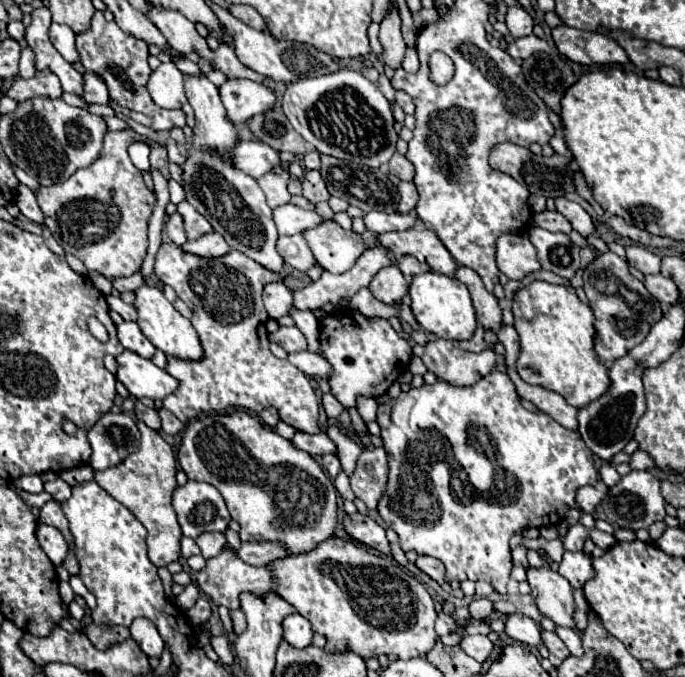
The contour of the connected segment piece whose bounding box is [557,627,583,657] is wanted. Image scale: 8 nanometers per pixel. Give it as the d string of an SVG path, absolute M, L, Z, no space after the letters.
M557 627L557 635L565 641L565 645L569 647L569 651L571 651L575 657L581 657L581 655L583 655L581 637L579 637L575 631L569 631L567 627Z

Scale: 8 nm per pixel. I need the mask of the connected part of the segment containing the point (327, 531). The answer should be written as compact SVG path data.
M247 411L209 415L203 421L187 423L179 447L179 465L189 479L211 483L223 495L231 517L241 525L241 541L277 539L281 543L289 543L297 553L307 553L333 537L337 529L337 489L333 481L307 451L297 449L291 441L265 427Z

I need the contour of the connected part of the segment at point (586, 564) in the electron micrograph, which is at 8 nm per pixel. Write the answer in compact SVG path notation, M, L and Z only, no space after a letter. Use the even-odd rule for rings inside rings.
M565 551L563 561L559 565L559 573L571 583L573 589L581 589L589 579L595 577L595 569L591 563L591 555Z

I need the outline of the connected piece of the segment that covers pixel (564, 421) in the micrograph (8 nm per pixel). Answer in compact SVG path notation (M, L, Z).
M509 369L507 373L509 373L511 381L515 383L519 397L523 397L523 399L531 401L533 405L537 405L543 413L551 415L551 417L553 417L557 423L561 423L565 429L569 429L569 431L577 431L577 429L579 429L577 409L575 409L575 407L569 407L569 403L565 403L565 399L561 399L561 395L553 395L553 391L545 391L543 387L527 385L527 383L515 373L515 369Z

